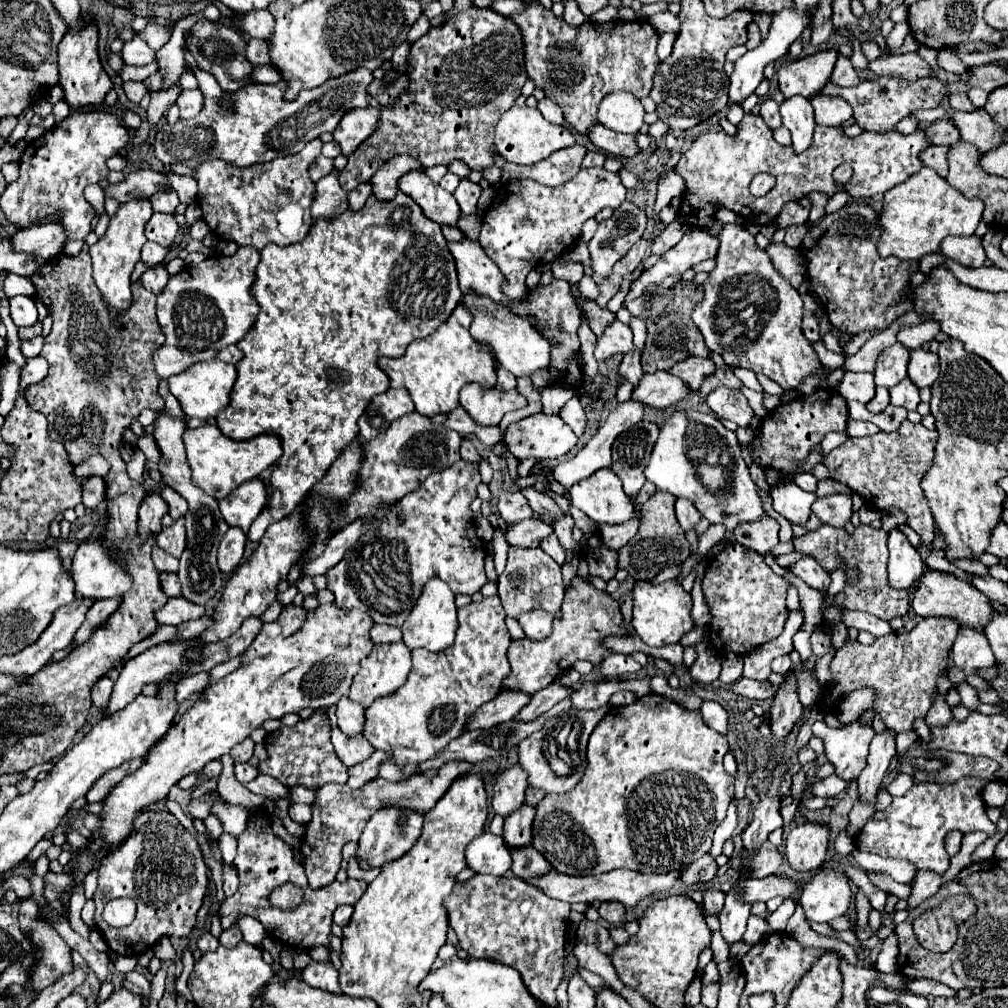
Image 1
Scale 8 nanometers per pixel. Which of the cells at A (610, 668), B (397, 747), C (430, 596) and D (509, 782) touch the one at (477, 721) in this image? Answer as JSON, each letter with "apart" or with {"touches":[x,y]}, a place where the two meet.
{"A":"apart","B":{"touches":[482,705]},"C":"apart","D":"apart"}

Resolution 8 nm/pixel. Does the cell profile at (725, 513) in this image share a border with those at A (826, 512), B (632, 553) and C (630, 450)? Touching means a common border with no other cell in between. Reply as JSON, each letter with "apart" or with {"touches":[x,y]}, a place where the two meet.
{"A":"apart","B":{"touches":[667,492]},"C":{"touches":[651,453]}}

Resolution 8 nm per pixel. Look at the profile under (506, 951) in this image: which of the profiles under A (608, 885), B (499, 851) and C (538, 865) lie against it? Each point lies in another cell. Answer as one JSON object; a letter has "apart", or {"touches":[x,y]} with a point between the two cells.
{"A":{"touches":[546,893]},"B":{"touches":[490,874]},"C":{"touches":[520,877]}}

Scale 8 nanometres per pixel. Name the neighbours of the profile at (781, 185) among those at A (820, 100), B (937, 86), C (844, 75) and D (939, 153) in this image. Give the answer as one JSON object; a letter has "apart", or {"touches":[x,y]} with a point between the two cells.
{"A":{"touches":[828,125]},"B":{"touches":[879,131]},"C":"apart","D":{"touches":[921,157]}}

